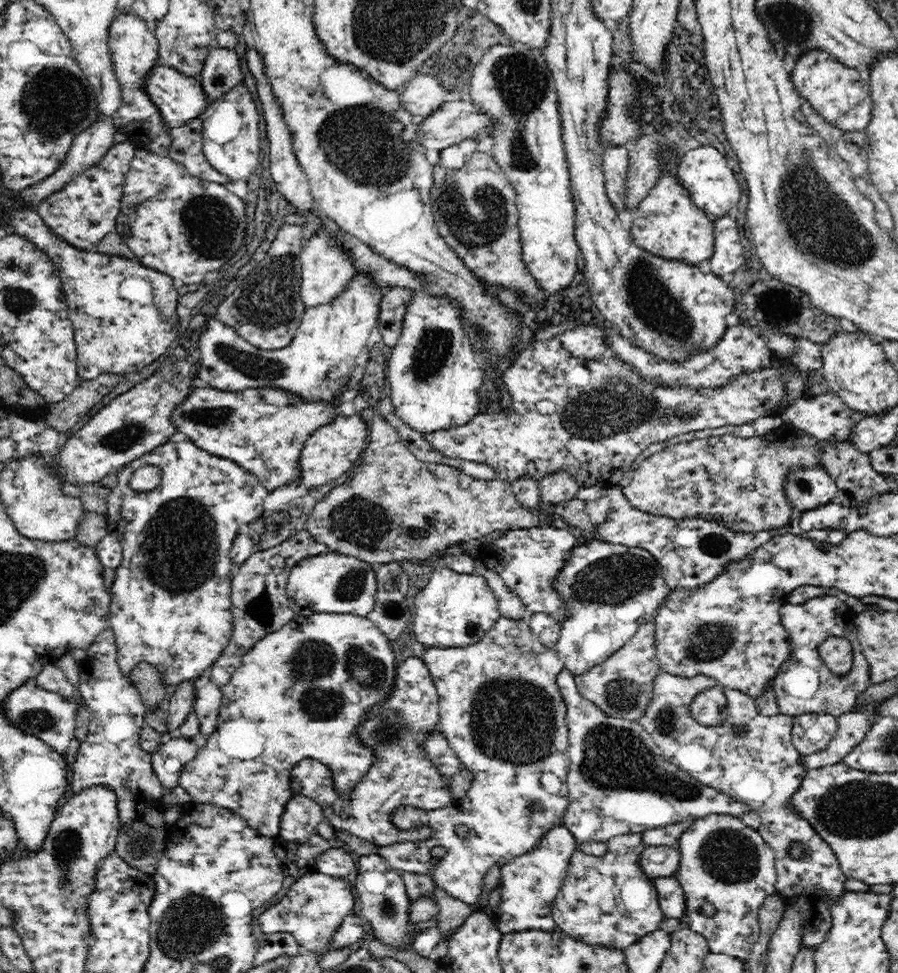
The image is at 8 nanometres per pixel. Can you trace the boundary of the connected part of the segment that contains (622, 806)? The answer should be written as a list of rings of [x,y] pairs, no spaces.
[[[564,670],[560,674],[559,684],[567,703],[569,729],[567,755],[571,760],[567,774],[570,802],[562,819],[572,834],[576,835],[578,843],[586,840],[608,841],[609,838],[628,832],[643,833],[651,827],[666,826],[678,819],[688,818],[689,815],[695,815],[695,818],[700,819],[714,812],[740,815],[751,810],[748,805],[705,786],[690,774],[678,769],[675,764],[662,756],[662,751],[652,735],[638,722],[606,715],[600,707],[586,700],[580,695],[576,680],[568,671]]]

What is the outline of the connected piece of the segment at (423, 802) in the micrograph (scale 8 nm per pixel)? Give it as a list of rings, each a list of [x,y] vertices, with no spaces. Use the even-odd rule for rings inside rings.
[[[410,657],[402,663],[402,666],[399,667],[399,686],[400,688],[396,692],[395,697],[388,699],[382,704],[376,710],[376,718],[368,718],[368,722],[362,728],[363,741],[370,746],[374,746],[375,750],[379,750],[379,753],[376,753],[378,760],[374,762],[370,772],[354,787],[348,790],[336,788],[331,770],[326,764],[316,760],[316,758],[303,758],[291,770],[292,789],[295,794],[309,796],[312,800],[318,802],[322,806],[331,826],[349,831],[379,846],[384,846],[385,843],[396,842],[397,839],[422,841],[434,836],[435,827],[431,826],[431,822],[421,821],[410,827],[399,826],[399,823],[396,823],[394,818],[400,808],[409,807],[427,813],[446,808],[453,801],[447,789],[444,776],[418,751],[418,745],[416,745],[420,740],[421,732],[438,728],[440,719],[438,690],[426,661],[422,658]]]

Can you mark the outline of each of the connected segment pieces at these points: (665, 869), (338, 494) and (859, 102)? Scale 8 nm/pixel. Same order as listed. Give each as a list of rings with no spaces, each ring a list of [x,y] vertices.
[[[678,845],[647,846],[642,856],[643,869],[652,877],[674,877],[682,864]]]
[[[374,417],[369,426],[369,445],[359,466],[355,466],[344,482],[336,486],[314,507],[307,519],[307,530],[331,551],[354,556],[377,567],[391,562],[428,560],[440,551],[467,540],[481,538],[494,530],[516,530],[539,526],[545,515],[526,511],[512,492],[511,484],[496,478],[474,478],[450,464],[423,463],[400,441],[395,426],[382,417]]]
[[[812,52],[799,58],[791,72],[795,89],[812,108],[835,130],[844,133],[864,133],[870,126],[873,115],[871,83],[862,72],[841,65],[828,53]]]

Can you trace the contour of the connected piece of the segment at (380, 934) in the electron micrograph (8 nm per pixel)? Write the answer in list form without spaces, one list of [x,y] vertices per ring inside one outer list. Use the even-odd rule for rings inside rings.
[[[377,854],[360,855],[358,864],[360,866],[357,868],[356,890],[358,891],[358,898],[362,906],[361,916],[368,919],[374,938],[378,938],[382,944],[386,944],[390,948],[398,948],[396,952],[414,949],[413,946],[416,937],[420,932],[417,935],[412,935],[414,934],[414,930],[416,930],[416,922],[411,916],[413,900],[409,897],[406,890],[403,875],[399,871],[394,870],[384,858]]]

